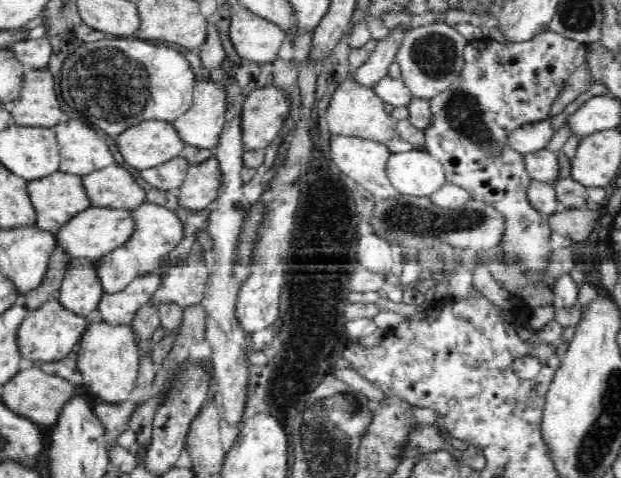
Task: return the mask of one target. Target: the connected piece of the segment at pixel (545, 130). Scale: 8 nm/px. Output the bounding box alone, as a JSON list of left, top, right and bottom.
[507,118,553,155]

